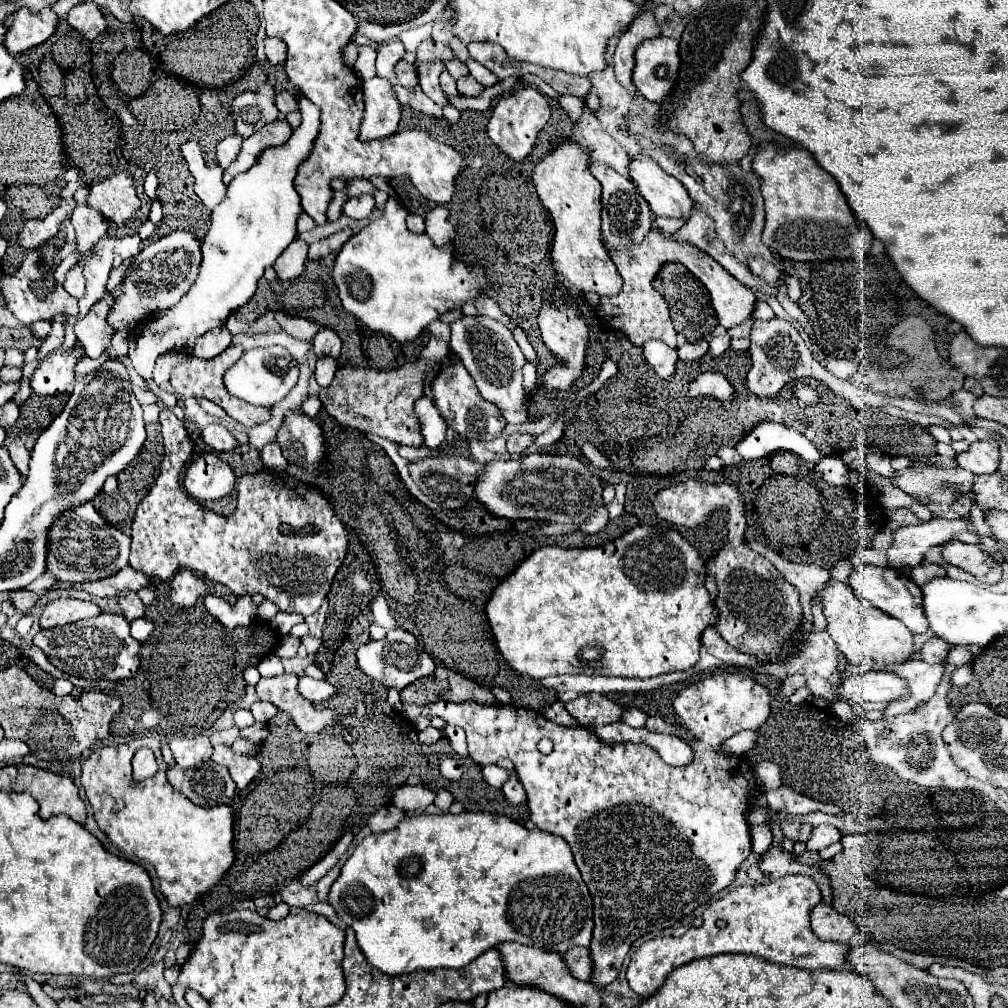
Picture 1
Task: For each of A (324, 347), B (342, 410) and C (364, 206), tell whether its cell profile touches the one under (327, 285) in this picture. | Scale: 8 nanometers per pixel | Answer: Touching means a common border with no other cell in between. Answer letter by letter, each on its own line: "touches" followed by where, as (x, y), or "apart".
A: touches (340, 340)
B: touches (354, 364)
C: apart

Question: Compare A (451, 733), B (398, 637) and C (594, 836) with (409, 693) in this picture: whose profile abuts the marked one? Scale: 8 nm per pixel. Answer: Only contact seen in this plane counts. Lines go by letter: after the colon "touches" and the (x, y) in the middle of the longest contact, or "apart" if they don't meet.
A: apart
B: touches (420, 677)
C: touches (448, 701)

